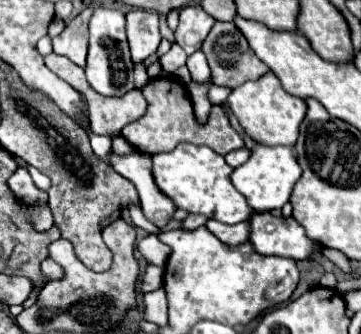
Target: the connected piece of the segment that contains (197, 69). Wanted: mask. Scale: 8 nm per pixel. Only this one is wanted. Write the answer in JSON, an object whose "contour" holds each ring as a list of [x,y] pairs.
{"contour":[[[202,51],[192,53],[192,55],[188,57],[186,65],[188,65],[188,69],[190,69],[192,79],[196,79],[196,81],[200,81],[200,83],[206,81],[206,79],[210,79],[210,67],[208,67],[206,55],[204,55]]]}

